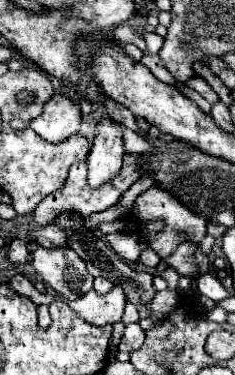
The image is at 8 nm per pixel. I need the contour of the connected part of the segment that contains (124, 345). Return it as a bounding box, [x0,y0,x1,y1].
[117,324,145,352]

